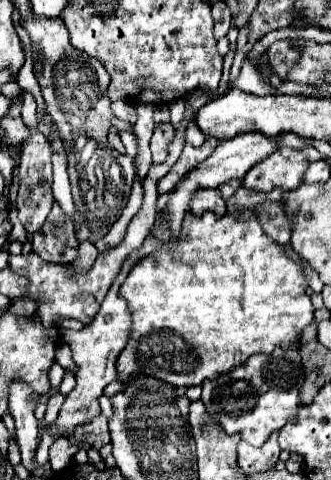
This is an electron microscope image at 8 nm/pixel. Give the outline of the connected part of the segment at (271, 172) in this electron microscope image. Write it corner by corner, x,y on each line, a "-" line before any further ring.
279,148
263,162
255,164
243,178
245,188
255,190
273,190
273,188
287,188
295,190
303,184
305,170
309,168
309,160
301,150
295,148

